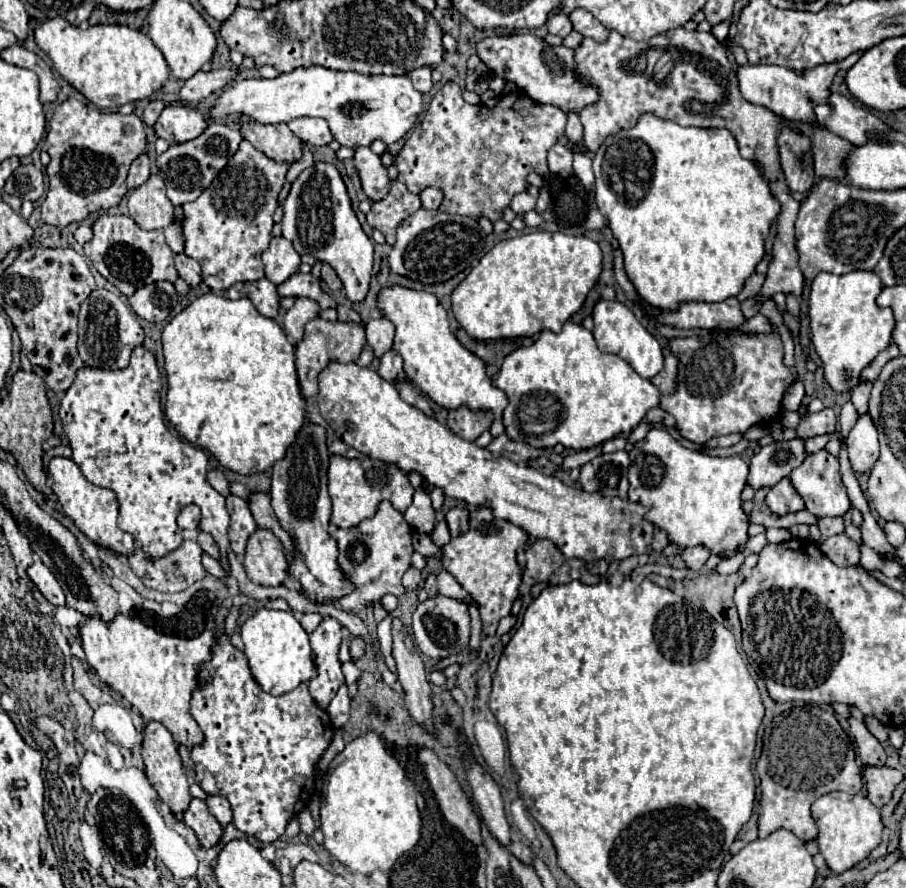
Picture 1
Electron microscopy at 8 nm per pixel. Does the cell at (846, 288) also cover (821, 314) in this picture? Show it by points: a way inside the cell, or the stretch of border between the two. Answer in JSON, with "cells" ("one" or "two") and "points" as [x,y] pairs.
{"cells":"one","points":[[839,302]]}

